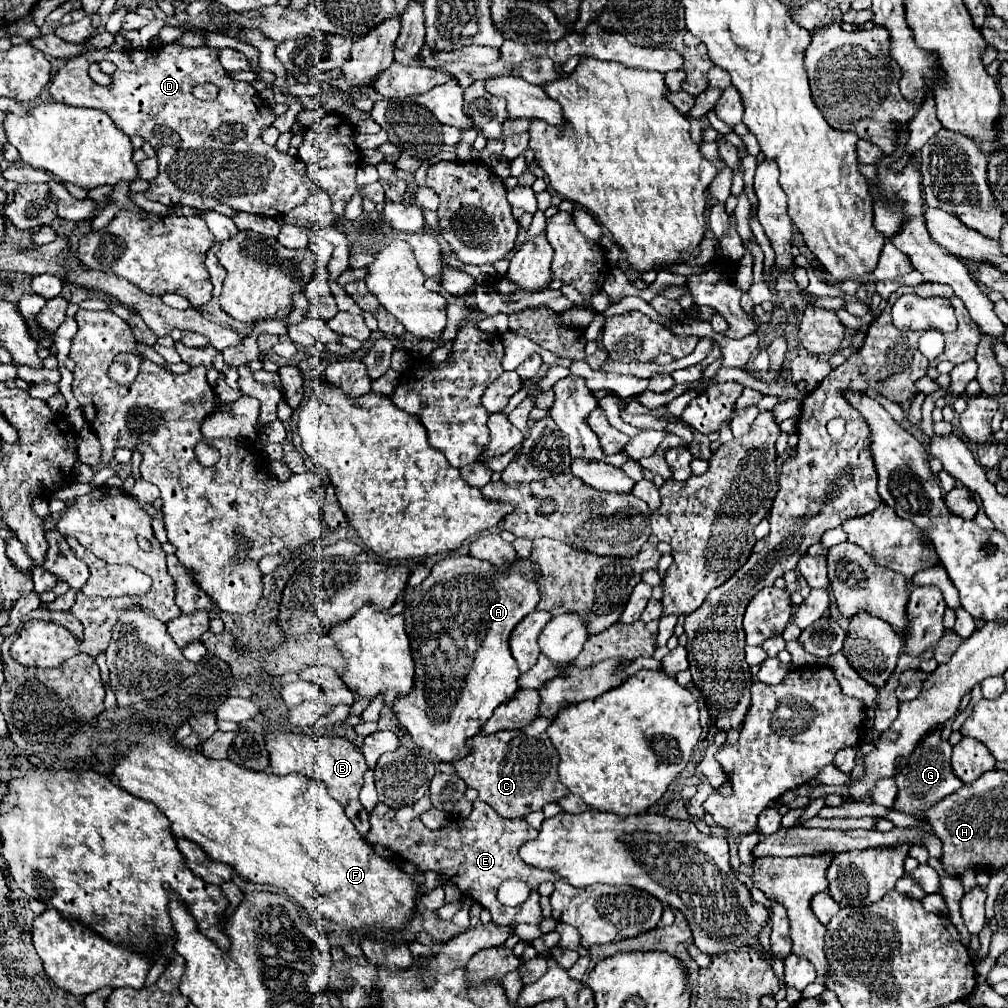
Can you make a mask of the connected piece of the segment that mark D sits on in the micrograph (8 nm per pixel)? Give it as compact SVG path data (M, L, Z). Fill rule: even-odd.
M177 42L165 44L163 48L151 50L127 50L127 52L111 52L111 50L89 50L89 54L81 54L81 58L69 60L51 80L49 98L53 102L61 102L67 106L79 108L99 108L111 116L115 126L123 130L127 136L141 136L147 140L153 150L157 150L159 160L159 176L151 182L147 190L147 198L153 202L161 202L165 206L193 206L199 210L215 208L217 204L227 204L235 210L243 210L257 216L283 216L305 200L319 188L305 170L305 164L299 158L293 158L285 152L279 152L273 146L267 146L261 140L261 132L269 128L275 120L269 104L259 100L255 88L247 82L235 82L229 78L229 72L219 64L219 50L209 46L185 48ZM93 60L111 60L117 70L113 74L111 86L95 84L87 68ZM211 82L219 88L219 96L213 102L197 100L193 96L193 88L197 84Z

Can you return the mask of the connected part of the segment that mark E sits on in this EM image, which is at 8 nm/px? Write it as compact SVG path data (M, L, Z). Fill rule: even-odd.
M421 798L415 806L407 808L387 808L383 804L377 804L371 812L371 830L367 834L367 840L371 844L381 844L387 850L395 852L407 862L415 862L421 870L433 870L451 880L465 896L473 898L475 902L483 904L497 924L539 924L543 920L541 916L541 904L539 904L539 884L543 882L557 882L559 874L553 870L537 870L533 866L525 866L521 862L517 850L525 844L525 840L537 838L537 830L525 822L525 818L503 818L499 816L487 802L475 800L473 812L469 818L455 818L447 828L441 830L429 830L419 820L419 816L431 808L429 798ZM507 878L519 878L529 884L531 896L527 902L523 902L519 908L507 908L499 904L497 900L497 888Z

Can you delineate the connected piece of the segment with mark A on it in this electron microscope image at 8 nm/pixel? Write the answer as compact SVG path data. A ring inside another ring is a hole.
M449 554L437 562L431 574L415 590L405 592L405 626L411 640L415 660L417 686L407 698L397 698L397 720L407 728L411 740L427 750L435 762L455 762L465 758L471 750L465 746L467 738L481 732L493 710L515 696L519 668L511 658L509 636L513 628L535 610L539 590L535 580L535 566L531 560L517 560L507 574L495 570L493 564L481 562L473 556Z

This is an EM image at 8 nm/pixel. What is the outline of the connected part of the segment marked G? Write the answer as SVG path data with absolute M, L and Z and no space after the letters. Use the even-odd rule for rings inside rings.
M939 730L931 732L915 750L913 756L909 756L907 764L899 770L895 776L895 782L899 786L899 796L895 800L895 810L903 810L909 814L923 814L933 802L945 798L947 794L953 794L961 788L959 778L951 774L951 744L941 740Z

